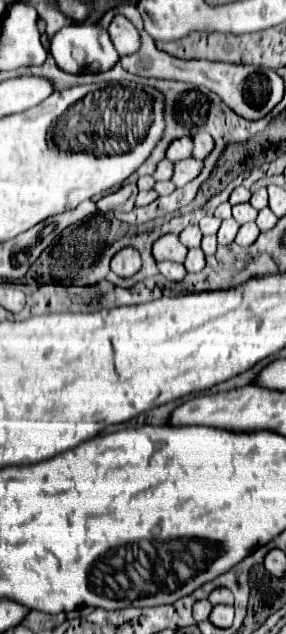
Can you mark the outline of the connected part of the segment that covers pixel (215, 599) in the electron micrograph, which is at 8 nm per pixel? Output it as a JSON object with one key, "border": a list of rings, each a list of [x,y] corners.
{"border":[[[216,588],[216,590],[212,590],[210,596],[208,596],[208,600],[212,604],[232,604],[234,602],[232,592],[228,588]]]}

